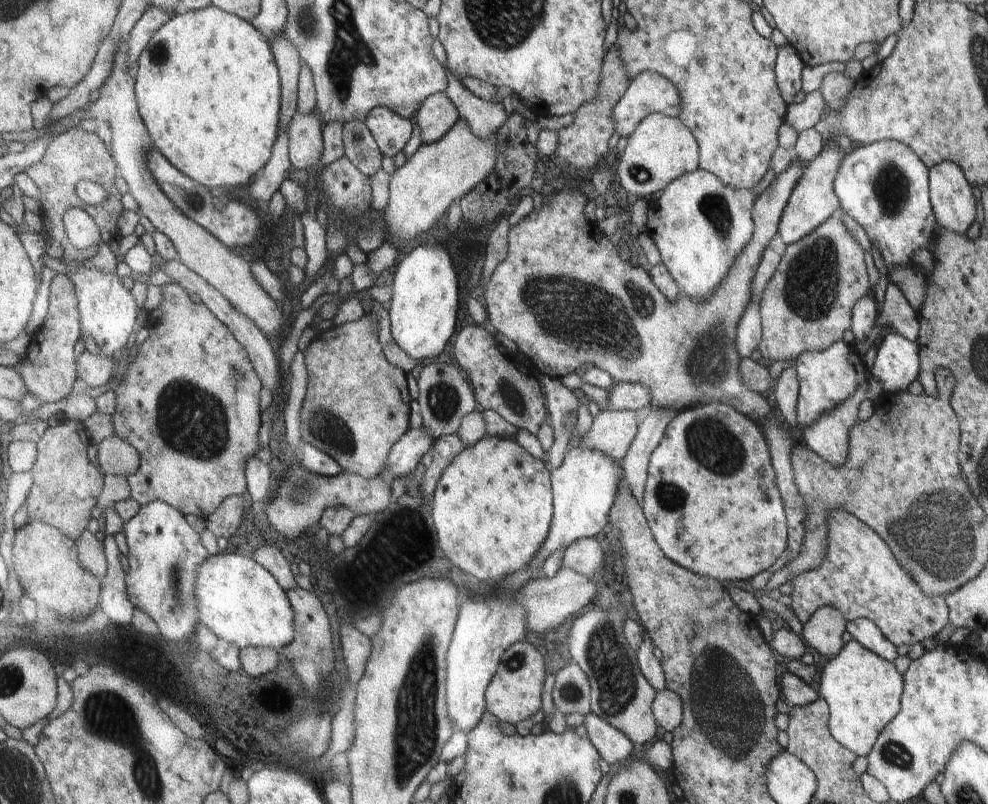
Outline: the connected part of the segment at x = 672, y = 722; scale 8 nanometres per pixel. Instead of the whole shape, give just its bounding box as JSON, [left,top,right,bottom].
[653,688,684,732]

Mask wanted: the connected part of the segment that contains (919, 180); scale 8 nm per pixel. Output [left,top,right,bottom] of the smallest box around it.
[833,140,937,273]

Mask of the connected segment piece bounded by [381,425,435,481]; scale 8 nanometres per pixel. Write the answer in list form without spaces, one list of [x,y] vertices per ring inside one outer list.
[[[424,426],[407,431],[393,446],[386,464],[386,469],[381,476],[390,481],[395,477],[404,479],[421,464],[423,456],[429,453],[435,439],[428,433]]]

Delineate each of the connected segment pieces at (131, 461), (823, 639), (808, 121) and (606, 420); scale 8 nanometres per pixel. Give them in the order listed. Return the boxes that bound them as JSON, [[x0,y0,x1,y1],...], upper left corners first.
[[97,434,141,476],[800,607,846,656],[785,89,825,135],[573,411,640,464]]

